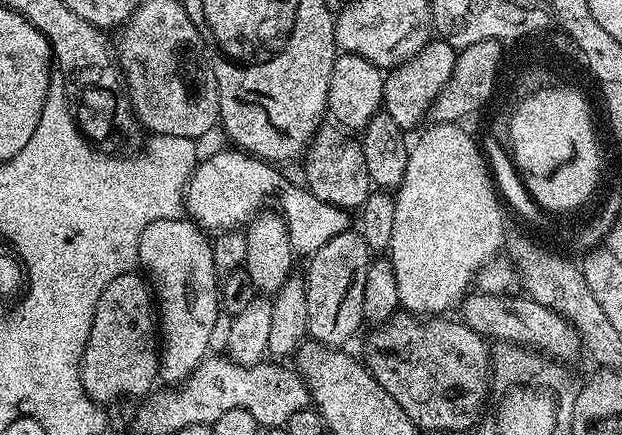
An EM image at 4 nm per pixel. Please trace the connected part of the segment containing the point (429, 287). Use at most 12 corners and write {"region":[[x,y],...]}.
{"region":[[432,125],[394,191],[400,307],[439,316],[500,253],[484,151]]}

